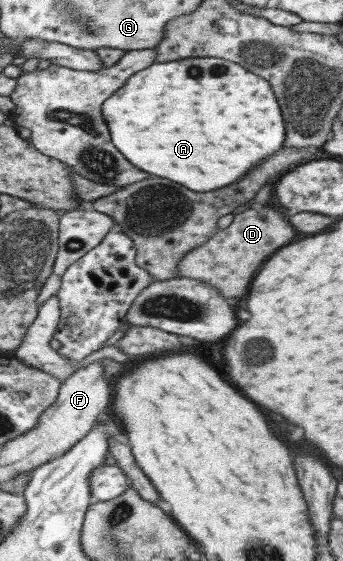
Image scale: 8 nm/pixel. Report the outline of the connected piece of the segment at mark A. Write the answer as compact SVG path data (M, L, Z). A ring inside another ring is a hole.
M189 57L148 65L103 101L101 115L107 123L111 143L133 167L175 181L197 193L221 189L239 181L247 171L259 165L259 161L275 153L285 139L279 105L267 80L231 61L209 57Z

